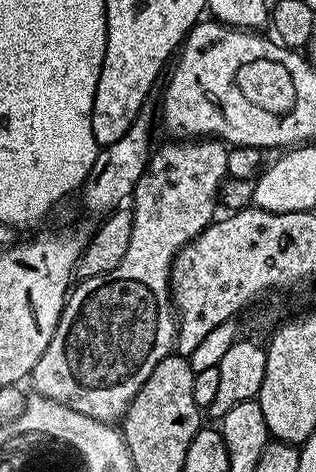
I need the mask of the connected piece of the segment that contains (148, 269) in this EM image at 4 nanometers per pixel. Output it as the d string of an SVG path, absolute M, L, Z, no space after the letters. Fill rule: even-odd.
M180 138L149 155L148 165L130 197L132 230L130 246L122 262L110 274L80 280L68 293L54 338L46 354L38 358L30 384L41 397L54 399L79 414L107 421L123 421L130 402L150 378L154 366L173 351L176 342L176 313L172 306L172 263L194 237L201 236L217 215L218 197L228 176L229 145L215 138Z

